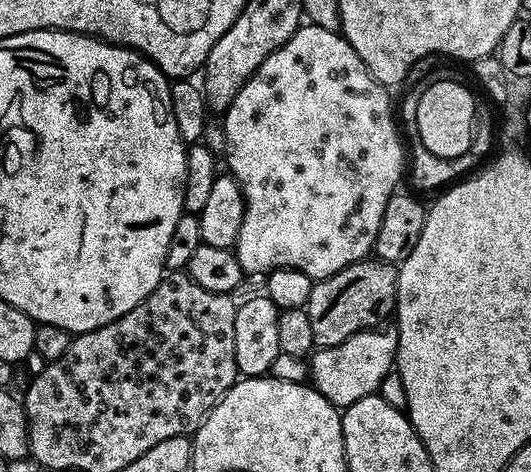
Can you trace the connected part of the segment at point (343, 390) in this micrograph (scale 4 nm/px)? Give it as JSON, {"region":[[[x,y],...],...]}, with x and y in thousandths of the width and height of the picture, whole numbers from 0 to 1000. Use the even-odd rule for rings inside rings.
{"region":[[[729,699],[682,701],[642,722],[642,731],[599,737],[582,761],[584,818],[597,822],[629,862],[640,867],[680,850],[680,841],[708,835],[718,807],[738,792],[751,729],[750,699]]]}

